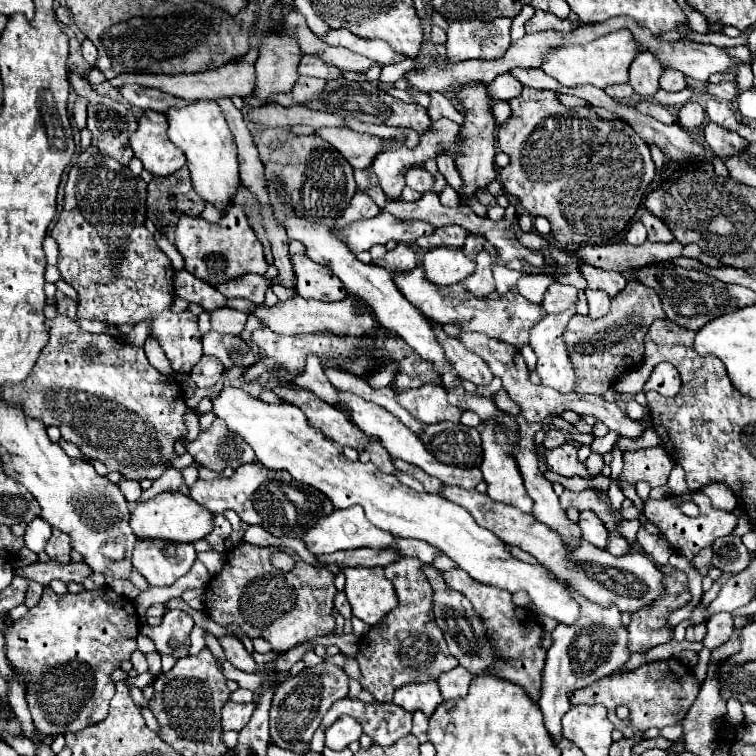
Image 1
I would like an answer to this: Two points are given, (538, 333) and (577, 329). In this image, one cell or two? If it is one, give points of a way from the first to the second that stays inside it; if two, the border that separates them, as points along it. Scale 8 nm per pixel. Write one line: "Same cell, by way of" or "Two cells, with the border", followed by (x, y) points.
Two cells, with the border (574, 392), (576, 384), (578, 384), (578, 372), (576, 372), (576, 367), (572, 366), (569, 351), (564, 340), (564, 333), (569, 321), (577, 315)

